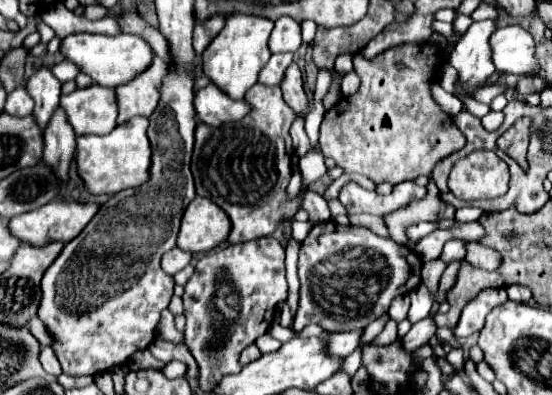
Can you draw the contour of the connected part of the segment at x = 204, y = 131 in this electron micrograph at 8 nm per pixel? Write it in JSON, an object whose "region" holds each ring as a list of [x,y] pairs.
{"region":[[[257,83],[247,91],[245,103],[251,111],[237,123],[221,127],[197,125],[191,161],[197,195],[213,199],[231,219],[231,233],[227,237],[231,245],[275,233],[299,209],[299,199],[287,197],[293,155],[289,127],[297,115],[289,111],[279,87]]]}

